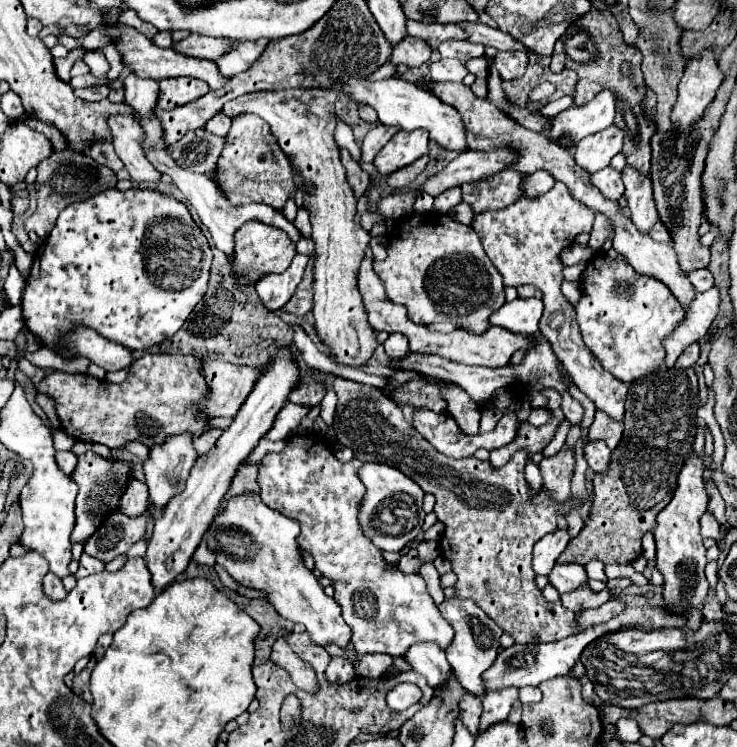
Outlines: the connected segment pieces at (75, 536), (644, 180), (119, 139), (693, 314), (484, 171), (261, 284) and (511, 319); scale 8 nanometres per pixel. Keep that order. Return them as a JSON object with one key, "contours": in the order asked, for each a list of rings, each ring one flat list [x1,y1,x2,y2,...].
{"contours":[[[84,453,78,457,78,467,72,473,72,479,80,487,76,497,76,527,72,531,72,543,76,541,84,543,88,535,94,533,98,519,102,519,106,511,112,511,114,507,118,507,118,495,122,495,122,487,126,485,126,479,122,479,126,471,132,471,132,463,126,463,126,461,112,463,110,459,102,459,96,453]],[[632,167,622,169,622,181,626,185,626,199,632,211,632,223,642,235,648,235,654,223,658,221,658,211,652,199,650,179,634,171]],[[114,115,110,117,112,129,112,145,126,165,132,181,138,183,160,183,162,173,158,173,146,157,144,151,144,129,142,125,130,115]],[[712,287,706,293,698,293,694,303,690,303,690,307,686,307,684,323,664,343,664,347,666,347,666,365,668,367,672,367,676,363,678,355,690,343,698,341,700,337,704,337,708,333,716,313,718,313,718,303,720,303,720,295]],[[468,149,466,153,458,155,450,165,446,165,444,171,434,175,424,187,420,187,420,191,426,191,434,197,450,187,486,179,488,175,502,171,512,161,514,161,514,153,510,149,498,149,498,151,488,151,488,153]],[[296,253,292,265,284,273,266,273,260,277,260,281,256,283,256,291,270,311,282,309,282,305,294,295,310,257,312,255]],[[514,299,512,303,504,303,490,315,490,325,498,325,502,329,534,335,538,333,538,321,542,317,544,305,540,299]]]}

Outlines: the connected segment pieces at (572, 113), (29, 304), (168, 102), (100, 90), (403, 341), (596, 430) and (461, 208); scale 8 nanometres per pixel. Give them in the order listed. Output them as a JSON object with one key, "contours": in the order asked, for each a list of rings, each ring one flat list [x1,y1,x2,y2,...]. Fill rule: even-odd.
{"contours":[[[610,89,600,91,592,101,570,107,552,119,552,137,570,137,574,143,586,135,598,133,614,121,618,95]],[[106,189,106,191,94,195,86,201,72,203,70,207,66,207,60,213,60,217,58,217,54,229,50,231,50,235,44,239,42,247,38,247,38,251,34,255,30,275,26,279,26,289,24,289,24,299,22,299,24,323,40,339,40,343,44,347,52,347,72,325,86,325,86,327,96,329,102,337,124,345,126,349,148,349,148,347,152,347,156,343,162,343,164,339,172,337,184,325,184,321,188,319,188,315,196,307,196,303,204,297,206,285,208,285,210,261,212,261,212,251,208,247,208,241,206,241,204,233,198,229,198,225,194,223,194,219,190,217,184,203,176,201,170,195,162,195,158,191,152,191,152,189,128,189,128,191]],[[186,77,164,79,164,81,160,81,158,107,162,107,162,109,174,109,178,105,186,105,190,101,200,99,208,91,210,89,206,87,206,83,202,83,198,79,186,79]],[[98,85,98,87,84,87,84,89,74,89,74,93,80,97,80,99,86,99,86,101,102,101,108,97,110,89,106,85]],[[400,333,389,334,383,346,390,358,405,357,410,352,408,339]],[[596,411,596,419,588,429,586,443,590,441,604,441,612,451,622,441,622,423,614,423,604,411]],[[460,201,448,215,450,215,452,219,464,223,464,225,470,225,470,223,472,223,472,217,474,217,474,213,472,213,470,207,468,207,468,203,464,203,464,201]]]}

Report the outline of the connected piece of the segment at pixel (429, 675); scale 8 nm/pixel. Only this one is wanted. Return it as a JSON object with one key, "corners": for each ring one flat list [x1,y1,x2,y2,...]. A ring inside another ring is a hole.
{"corners":[[418,641,414,643,404,655,402,659,420,675,426,677,426,681,432,687,442,685,442,681,446,679,448,671,450,671,450,663,446,661,444,651,438,647,438,643,428,643,428,641]]}

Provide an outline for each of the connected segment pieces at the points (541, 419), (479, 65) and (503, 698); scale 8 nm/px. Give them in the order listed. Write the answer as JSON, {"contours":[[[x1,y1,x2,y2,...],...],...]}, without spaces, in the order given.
{"contours":[[[540,407,532,409,532,413,530,413,530,417,528,417,528,421,530,421,532,425,546,425,550,419,552,419,552,413,550,413,548,409,540,409]],[[484,56,470,59,466,62,468,72,476,75,476,83,470,87,472,93,486,93,486,77,488,75,488,66]],[[508,687,502,691,490,691,484,695,482,703,484,703,484,713,480,717,480,731,484,731,486,727,498,723,498,721,506,721,512,705,518,701,518,689,516,687]]]}

